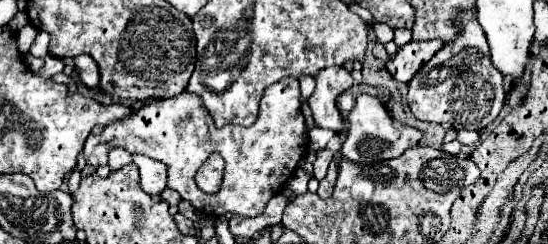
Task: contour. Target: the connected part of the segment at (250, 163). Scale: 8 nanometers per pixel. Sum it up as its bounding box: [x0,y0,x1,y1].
[84,77,310,217]

